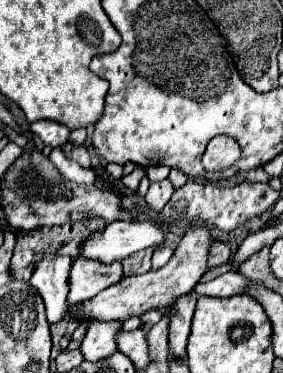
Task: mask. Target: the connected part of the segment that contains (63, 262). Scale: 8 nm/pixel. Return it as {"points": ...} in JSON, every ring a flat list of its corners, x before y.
{"points":[[47,255,37,269,33,271,31,285,41,293,45,307,47,307,47,321,59,323,67,313,67,293,69,293,69,269,71,257,55,257]]}

